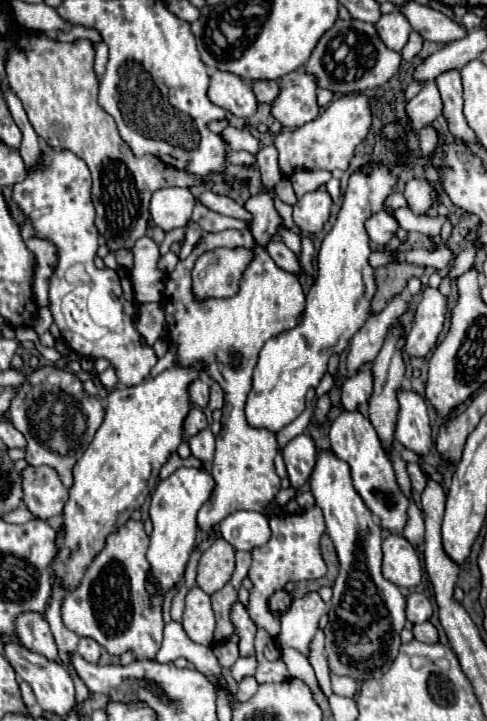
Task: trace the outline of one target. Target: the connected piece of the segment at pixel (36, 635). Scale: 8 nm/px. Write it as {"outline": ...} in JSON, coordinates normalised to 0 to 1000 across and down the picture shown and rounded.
{"outline":[[[49,847],[29,859],[37,889],[57,897],[62,903],[74,903],[99,914],[119,914],[119,900],[107,883],[107,875],[90,859],[86,850],[74,847]]]}

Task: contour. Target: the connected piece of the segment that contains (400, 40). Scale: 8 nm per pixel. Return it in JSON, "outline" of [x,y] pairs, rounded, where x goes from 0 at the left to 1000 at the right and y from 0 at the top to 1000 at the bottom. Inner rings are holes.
{"outline":[[[805,15],[797,21],[784,21],[780,29],[772,32],[772,43],[789,62],[805,71],[825,71],[825,65],[838,60],[842,49],[842,32],[825,21],[825,15]]]}

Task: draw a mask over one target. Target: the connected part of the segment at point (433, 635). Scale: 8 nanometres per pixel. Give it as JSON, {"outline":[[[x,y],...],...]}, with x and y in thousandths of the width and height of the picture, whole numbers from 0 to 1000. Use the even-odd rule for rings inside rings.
{"outline":[[[871,861],[862,867],[850,867],[846,878],[850,878],[850,886],[858,886],[858,889],[899,892],[899,875],[895,875],[895,870],[883,861]]]}

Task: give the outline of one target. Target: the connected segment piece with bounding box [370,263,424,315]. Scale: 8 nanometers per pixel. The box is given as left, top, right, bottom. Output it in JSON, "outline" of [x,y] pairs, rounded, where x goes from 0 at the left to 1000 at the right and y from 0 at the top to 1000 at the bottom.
{"outline":[[[797,365],[789,370],[776,370],[768,376],[768,387],[772,387],[772,409],[760,417],[760,434],[772,437],[780,434],[797,417],[809,409],[821,409],[842,384],[867,384],[871,370],[854,370],[854,368],[838,368],[838,365]]]}

